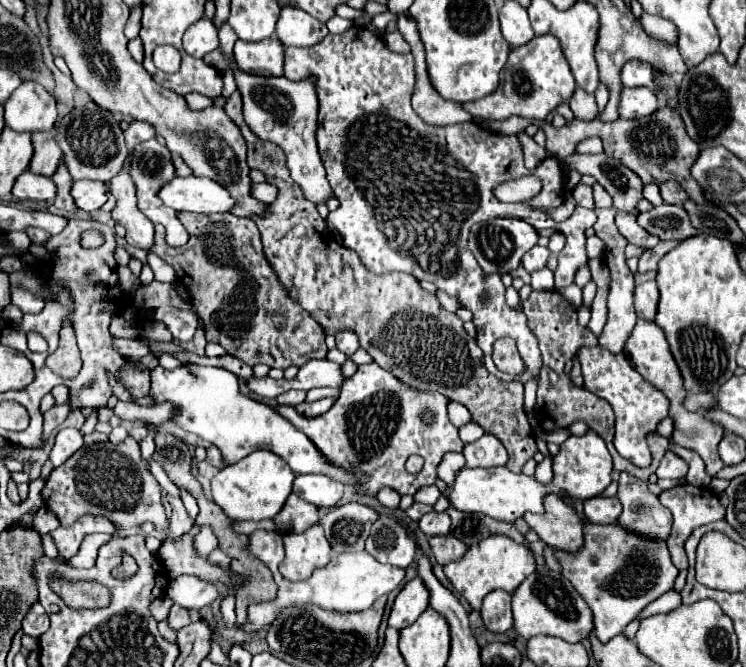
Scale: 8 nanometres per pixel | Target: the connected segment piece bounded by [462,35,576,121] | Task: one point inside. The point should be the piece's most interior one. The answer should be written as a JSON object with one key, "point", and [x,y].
{"point":[536,79]}

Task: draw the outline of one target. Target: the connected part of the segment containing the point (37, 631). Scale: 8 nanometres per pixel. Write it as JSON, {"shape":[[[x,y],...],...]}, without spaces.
{"shape":[[[34,603],[22,619],[22,631],[26,635],[40,637],[48,627],[50,627],[50,621],[48,621],[46,611],[40,607],[40,603]]]}

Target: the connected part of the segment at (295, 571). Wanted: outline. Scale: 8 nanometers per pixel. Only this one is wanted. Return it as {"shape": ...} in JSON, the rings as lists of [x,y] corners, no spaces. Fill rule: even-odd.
{"shape":[[[320,523],[312,525],[300,535],[284,535],[286,559],[282,561],[282,575],[290,581],[304,581],[316,567],[330,561],[330,543],[324,539]]]}

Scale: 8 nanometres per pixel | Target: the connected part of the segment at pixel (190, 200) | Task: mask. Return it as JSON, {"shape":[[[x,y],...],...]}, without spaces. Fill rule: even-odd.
{"shape":[[[176,177],[160,189],[160,199],[176,211],[226,213],[234,205],[230,193],[208,177]]]}

